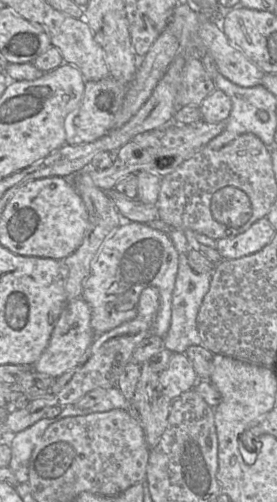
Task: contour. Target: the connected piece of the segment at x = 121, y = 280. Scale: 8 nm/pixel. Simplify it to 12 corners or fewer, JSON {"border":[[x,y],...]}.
{"border":[[146,223],[120,225],[91,264],[82,297],[95,336],[134,319],[159,291],[164,337],[179,254]]}

